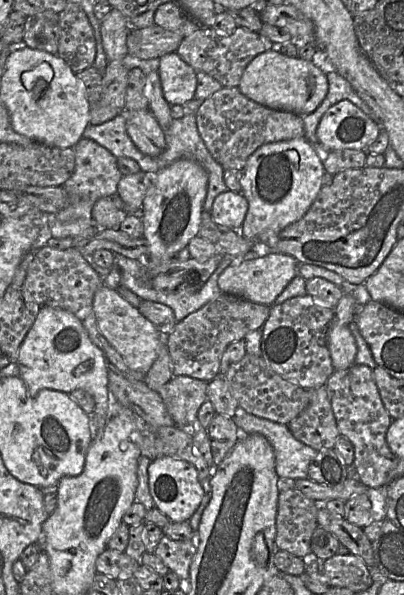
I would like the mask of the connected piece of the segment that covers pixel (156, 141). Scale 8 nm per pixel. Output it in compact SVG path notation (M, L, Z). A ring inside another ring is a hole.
M149 109L126 111L126 131L145 155L156 157L166 148L164 131Z

